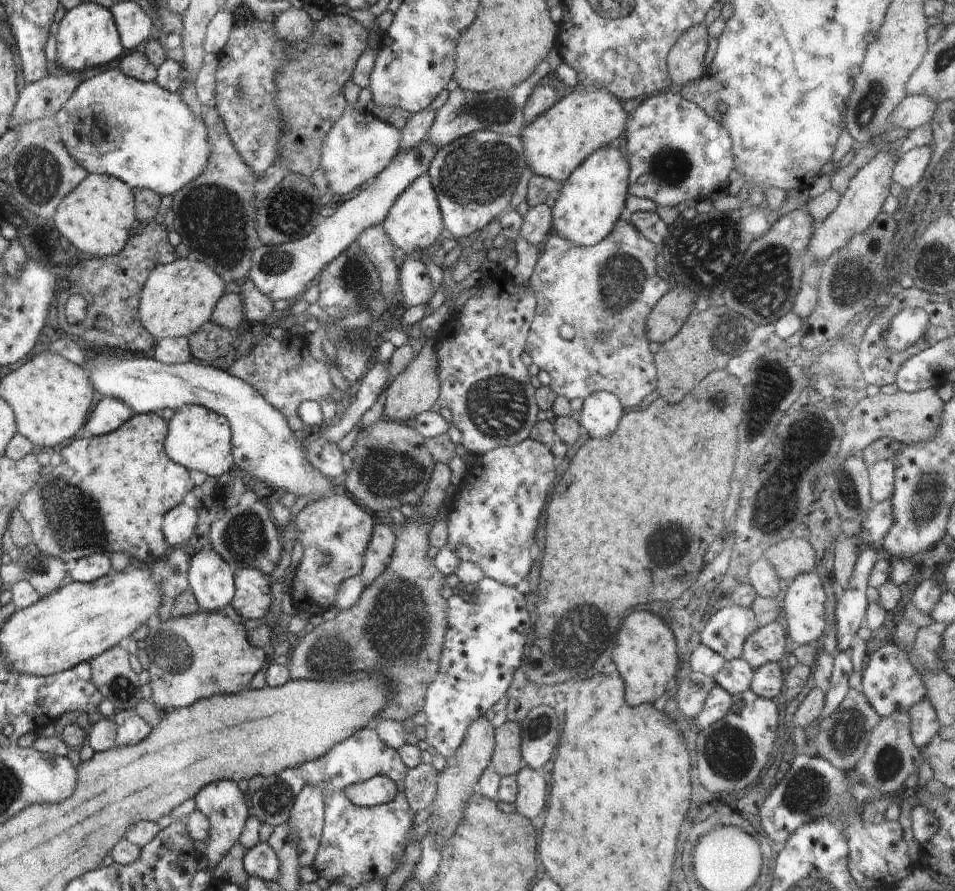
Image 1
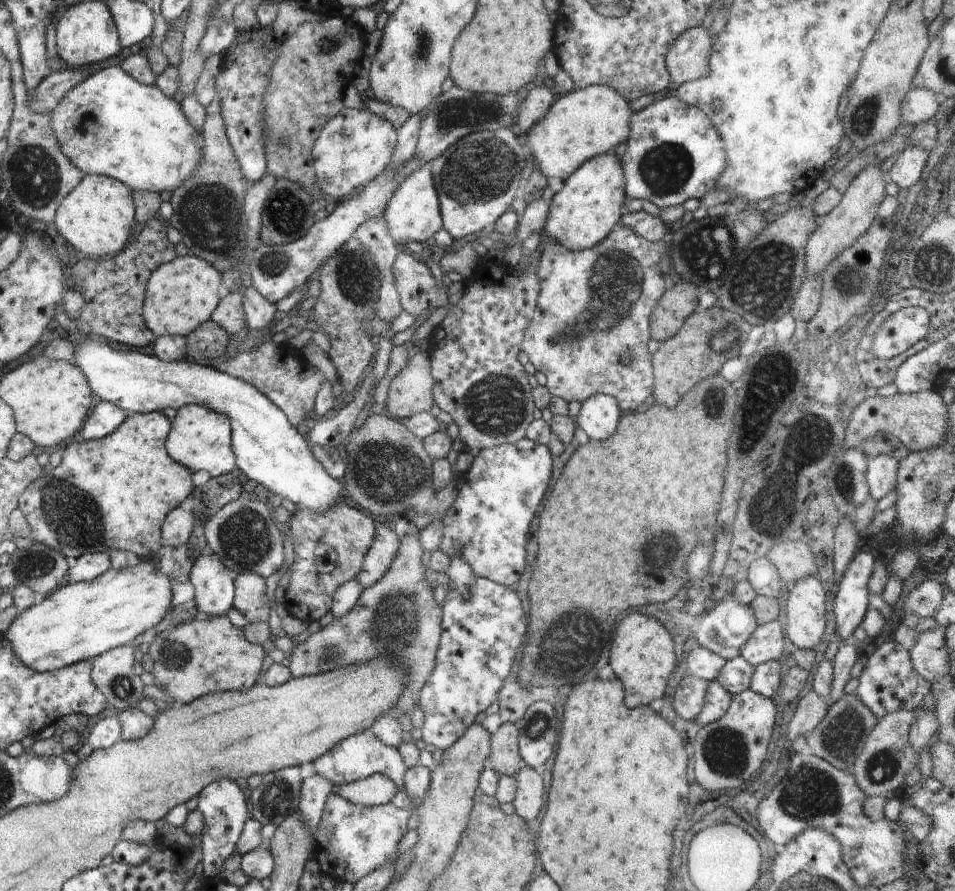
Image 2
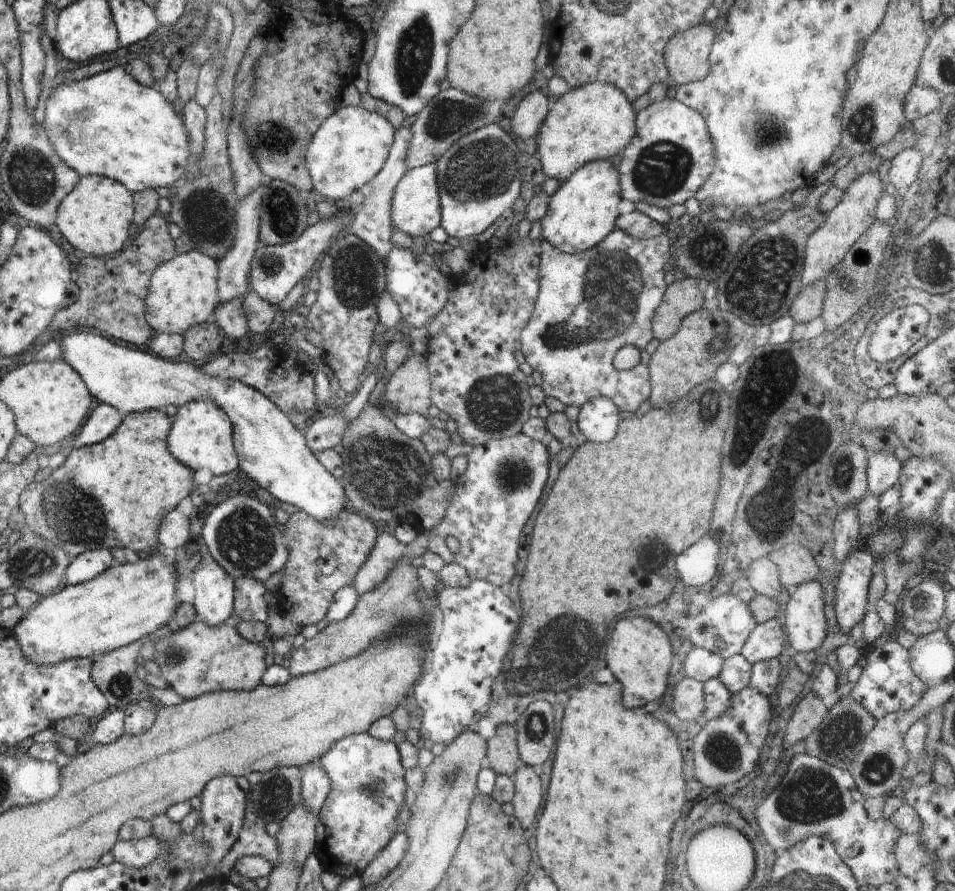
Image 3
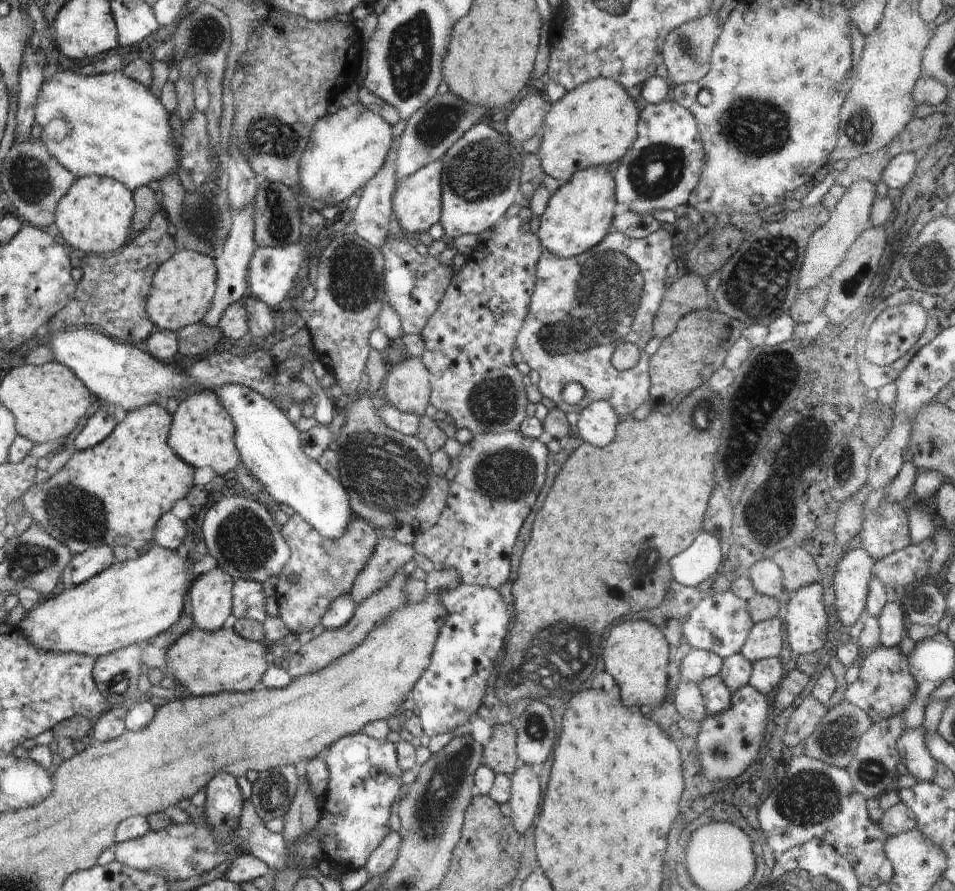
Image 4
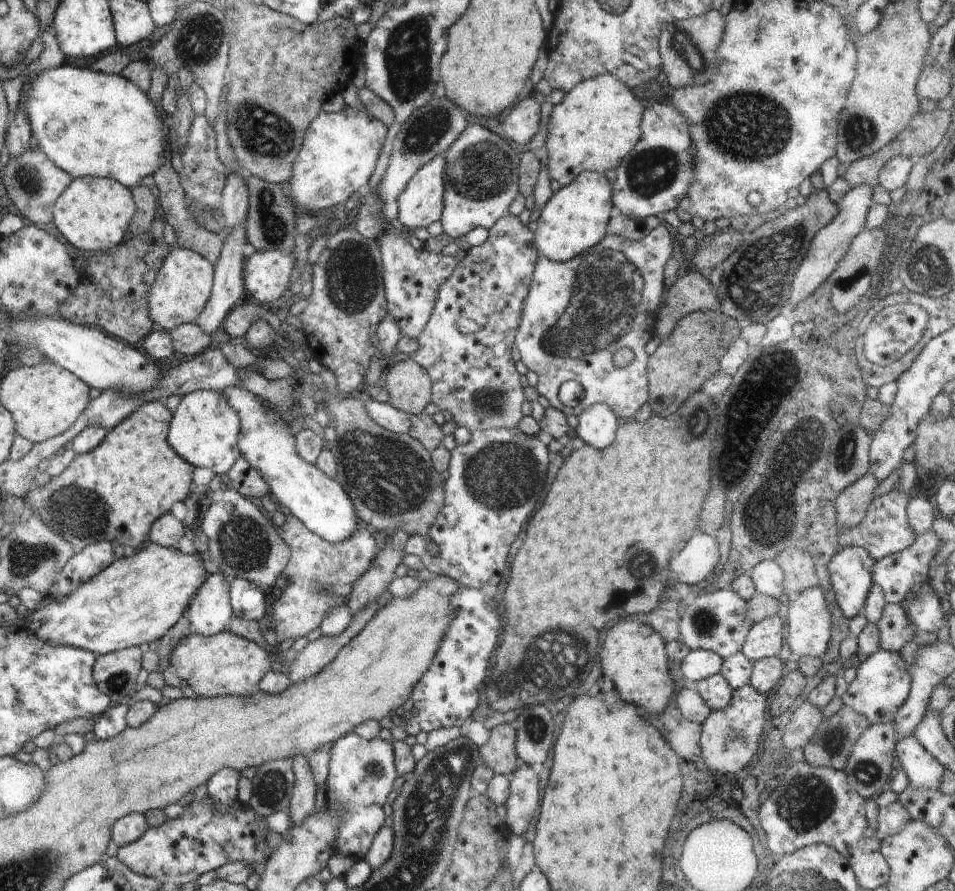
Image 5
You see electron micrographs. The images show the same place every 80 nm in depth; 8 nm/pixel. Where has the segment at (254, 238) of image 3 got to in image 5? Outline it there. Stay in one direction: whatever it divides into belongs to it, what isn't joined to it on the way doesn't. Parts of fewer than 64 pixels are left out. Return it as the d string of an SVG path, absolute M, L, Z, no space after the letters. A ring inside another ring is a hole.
M242 222L242 224L238 224L238 226L234 226L232 230L227 231L228 236L226 236L226 239L223 239L224 246L222 246L220 258L218 258L218 262L216 262L214 266L213 286L210 298L208 298L204 310L202 310L198 318L194 320L194 324L208 335L216 332L224 318L226 318L230 310L234 308L237 304L236 302L238 302L244 294L243 273L245 262L248 255L252 255L255 252L246 240L246 230L244 230L244 228L245 222Z

